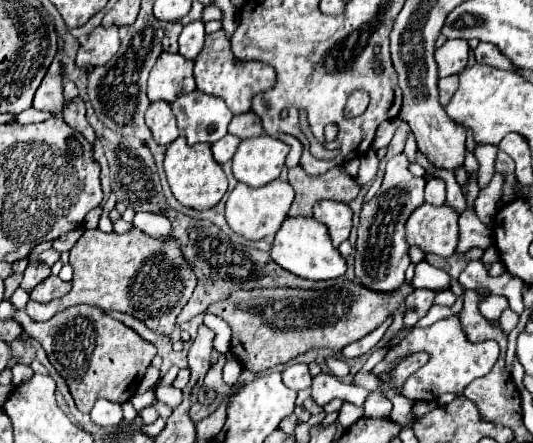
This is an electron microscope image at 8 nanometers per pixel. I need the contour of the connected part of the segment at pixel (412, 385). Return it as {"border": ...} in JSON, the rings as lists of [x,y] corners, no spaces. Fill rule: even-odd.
{"border":[[[458,315],[450,319],[442,319],[426,329],[414,327],[410,333],[384,357],[388,363],[396,363],[412,353],[424,351],[430,355],[428,363],[420,367],[416,373],[412,373],[402,389],[398,389],[406,399],[410,401],[432,401],[432,397],[438,397],[442,393],[454,393],[460,395],[474,379],[490,373],[494,367],[494,361],[498,359],[498,345],[496,343],[470,343],[466,339],[466,333],[458,321]]]}

